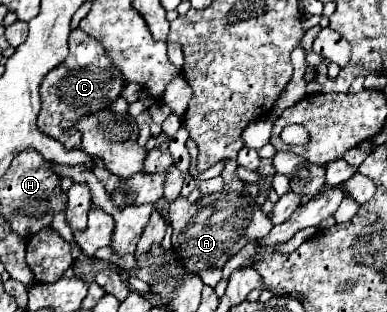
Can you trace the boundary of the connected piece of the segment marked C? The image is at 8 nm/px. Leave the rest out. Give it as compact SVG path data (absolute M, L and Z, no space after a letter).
M75 29L69 35L67 59L61 65L57 65L55 69L51 69L51 73L47 73L47 77L43 79L43 85L39 87L43 105L39 111L37 125L45 135L61 141L67 149L75 149L75 147L79 147L81 135L73 129L73 121L85 113L105 109L107 101L113 101L119 97L123 85L125 85L125 81L121 75L117 77L117 71L113 69L111 61L107 59L103 45L97 43L95 39L91 39L81 29Z

